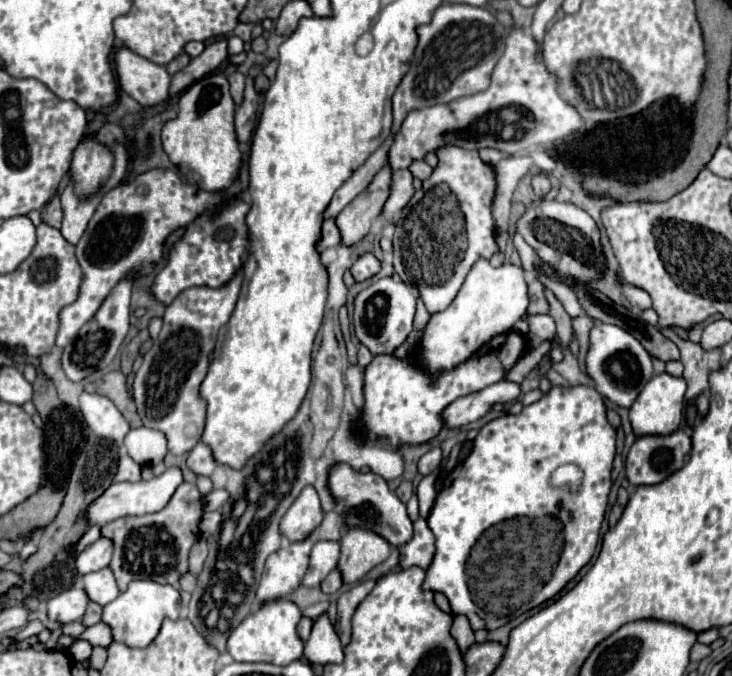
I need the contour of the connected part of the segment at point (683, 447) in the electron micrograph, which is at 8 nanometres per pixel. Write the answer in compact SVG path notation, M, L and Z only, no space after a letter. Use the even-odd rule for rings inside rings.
M678 429L666 437L660 437L660 435L638 437L626 459L626 477L636 487L638 485L658 485L658 483L666 481L672 473L676 473L684 467L690 451L692 451L692 439L682 429Z

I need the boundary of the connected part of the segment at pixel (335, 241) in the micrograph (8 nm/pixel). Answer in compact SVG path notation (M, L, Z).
M326 219L322 223L322 235L320 235L318 243L316 243L316 251L322 253L324 249L336 247L336 245L340 245L340 231L336 231L334 219Z

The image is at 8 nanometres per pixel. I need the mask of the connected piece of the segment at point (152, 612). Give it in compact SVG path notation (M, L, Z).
M132 581L124 593L104 607L102 623L112 629L116 643L128 647L148 647L160 631L164 619L176 621L180 617L180 593L172 585L158 585L152 581Z

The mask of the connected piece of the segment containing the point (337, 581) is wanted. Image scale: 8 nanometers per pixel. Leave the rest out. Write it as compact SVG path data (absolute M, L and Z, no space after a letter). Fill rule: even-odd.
M334 569L334 571L326 577L326 581L320 583L322 593L328 593L328 595L336 593L340 587L342 587L342 579L340 579L340 571L338 571L338 569Z

